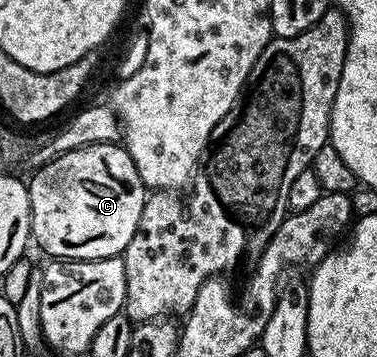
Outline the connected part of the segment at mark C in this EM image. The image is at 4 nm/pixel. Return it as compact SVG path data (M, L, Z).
M94 143L81 149L66 151L65 154L44 163L29 179L31 193L31 234L34 242L59 261L72 259L113 259L122 256L129 245L137 225L141 221L141 209L145 188L129 157L127 148L114 143Z

